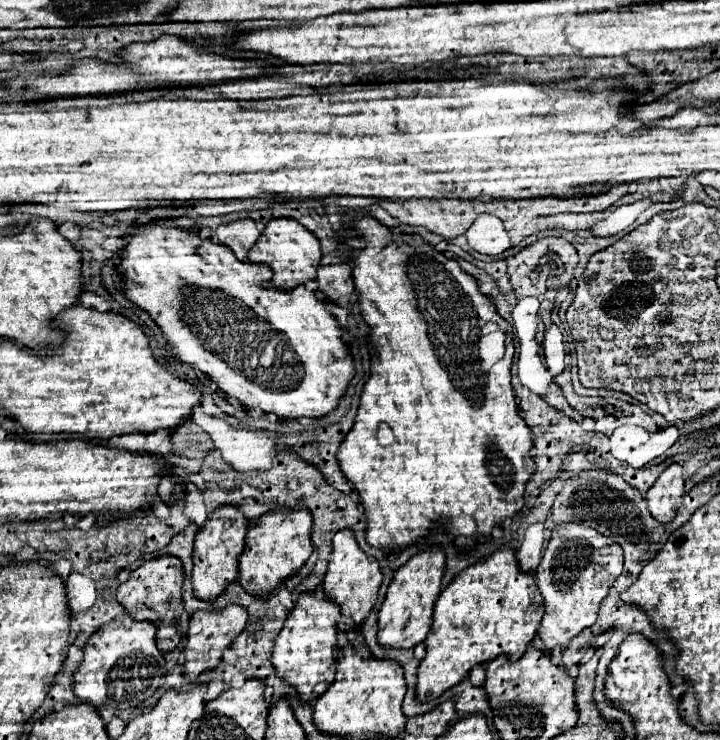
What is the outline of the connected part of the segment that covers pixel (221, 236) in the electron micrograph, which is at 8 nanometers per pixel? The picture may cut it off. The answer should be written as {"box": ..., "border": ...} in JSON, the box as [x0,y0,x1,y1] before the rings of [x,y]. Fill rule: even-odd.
{"box":[216,220,260,262],"border":[[[238,220],[232,224],[224,224],[216,230],[216,238],[220,244],[228,246],[240,262],[248,260],[248,250],[256,244],[260,232],[256,228],[256,222],[252,220]]]}

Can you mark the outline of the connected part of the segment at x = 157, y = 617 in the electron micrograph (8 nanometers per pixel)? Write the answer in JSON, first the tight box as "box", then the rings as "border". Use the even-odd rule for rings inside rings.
{"box":[116,556,184,652],"border":[[[160,556],[144,562],[140,568],[130,572],[130,578],[122,582],[116,592],[116,600],[126,608],[132,620],[138,622],[146,620],[158,628],[156,642],[160,652],[172,652],[182,638],[182,630],[180,630],[180,616],[184,612],[182,584],[184,584],[182,562],[174,556]]]}

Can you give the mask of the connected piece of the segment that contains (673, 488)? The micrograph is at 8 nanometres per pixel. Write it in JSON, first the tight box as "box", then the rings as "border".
{"box":[648,464,684,524],"border":[[[670,464],[656,484],[650,488],[648,496],[648,510],[650,514],[662,522],[668,524],[676,516],[678,508],[682,506],[682,496],[684,496],[684,478],[682,478],[682,466],[680,464]]]}

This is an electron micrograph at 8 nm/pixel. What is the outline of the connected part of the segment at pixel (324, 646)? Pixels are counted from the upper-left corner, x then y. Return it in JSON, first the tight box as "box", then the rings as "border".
{"box":[272,592,340,704],"border":[[[318,592],[302,594],[296,608],[284,622],[274,646],[272,666],[276,676],[296,688],[302,704],[312,704],[334,682],[336,662],[336,622],[340,620],[340,608],[326,596],[318,598]]]}

